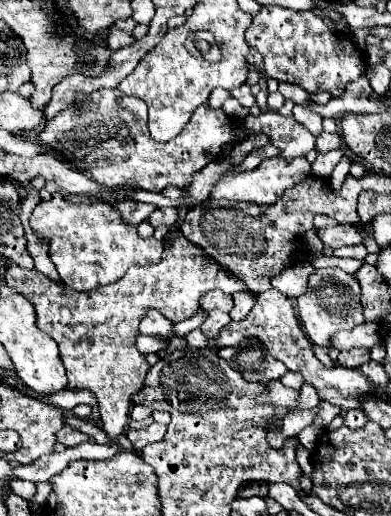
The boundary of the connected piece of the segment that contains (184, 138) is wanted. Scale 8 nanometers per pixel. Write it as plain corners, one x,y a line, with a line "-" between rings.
100,89
92,95
76,97
74,105
46,121
38,139
60,155
60,159
74,163
78,171
86,171
104,187
138,185
144,191
160,193
170,185
188,187
192,183
192,175
212,163
224,147
242,143
244,139
260,133
270,139
270,145
280,149
280,157
284,159
304,157
316,147
316,137
294,117
284,117
268,109
256,117
248,115
244,123
234,123
222,109
212,109
208,103
194,111
190,123
176,139
156,143
148,133
146,103
136,97
122,95
118,89

